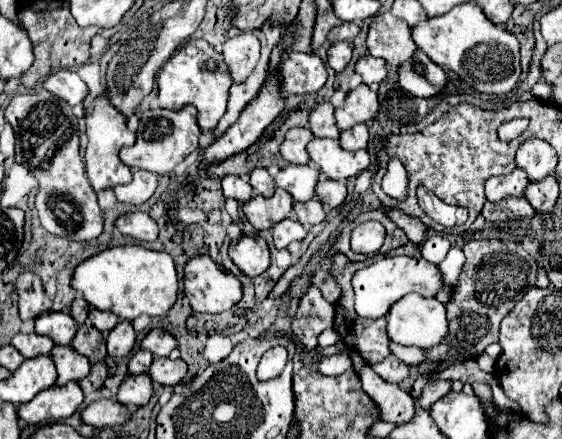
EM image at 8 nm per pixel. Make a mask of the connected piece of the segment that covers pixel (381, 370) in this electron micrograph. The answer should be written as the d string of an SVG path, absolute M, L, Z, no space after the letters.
M392 354L386 356L382 362L370 364L370 368L378 376L382 376L384 380L388 380L388 382L400 382L400 380L408 378L408 374L410 374L410 368L402 360L398 360L396 356L392 356Z

